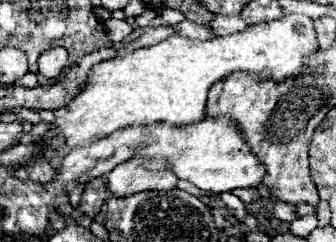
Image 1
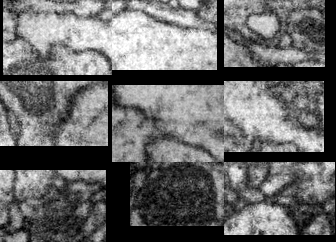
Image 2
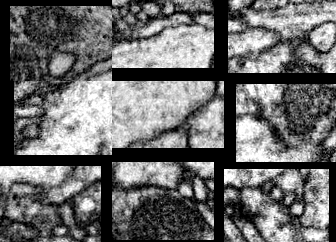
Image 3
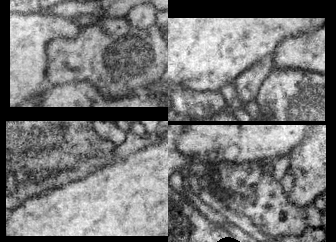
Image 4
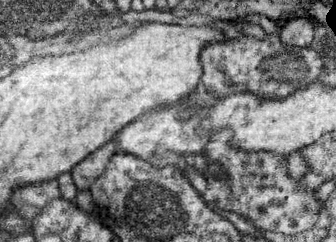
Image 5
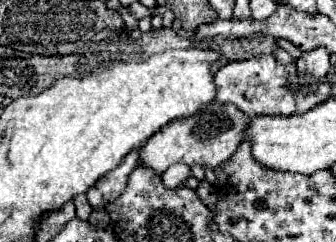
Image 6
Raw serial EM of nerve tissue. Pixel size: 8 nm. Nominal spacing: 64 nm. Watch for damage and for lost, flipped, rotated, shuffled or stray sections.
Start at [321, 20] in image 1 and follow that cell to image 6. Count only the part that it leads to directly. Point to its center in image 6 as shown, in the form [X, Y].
[317, 62]

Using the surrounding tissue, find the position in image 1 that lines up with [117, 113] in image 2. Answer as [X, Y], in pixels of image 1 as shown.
[207, 126]

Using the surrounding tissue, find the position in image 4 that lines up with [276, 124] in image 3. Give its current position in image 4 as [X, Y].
[94, 88]

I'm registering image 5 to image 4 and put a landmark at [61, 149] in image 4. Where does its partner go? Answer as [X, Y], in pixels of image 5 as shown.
[55, 20]

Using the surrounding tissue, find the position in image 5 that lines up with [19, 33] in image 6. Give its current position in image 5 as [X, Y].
[2, 13]

